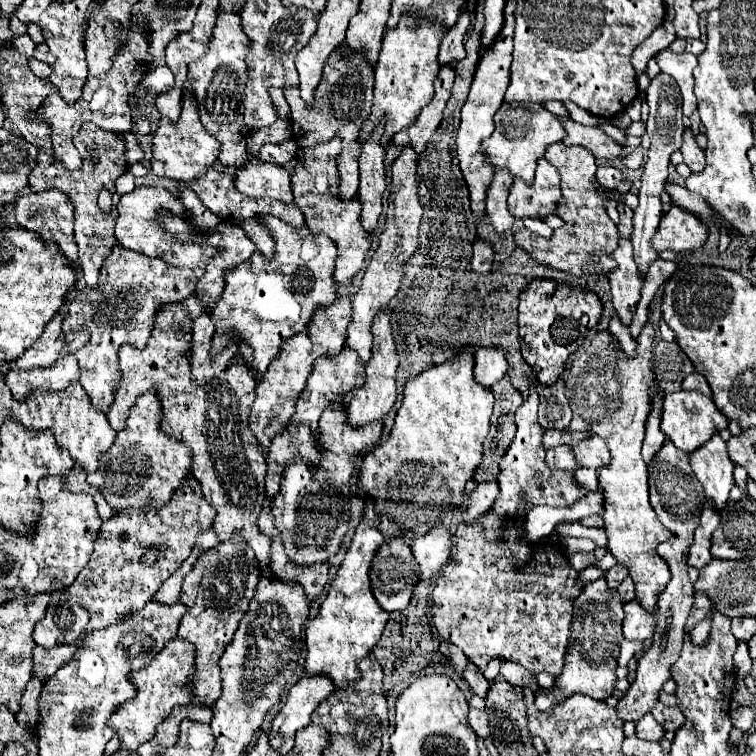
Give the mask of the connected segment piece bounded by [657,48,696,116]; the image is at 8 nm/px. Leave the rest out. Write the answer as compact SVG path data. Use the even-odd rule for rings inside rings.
M664 48L657 54L657 63L661 71L669 74L677 84L680 84L682 98L684 98L684 116L690 116L692 110L696 108L696 96L692 92L692 88L694 88L692 70L696 66L696 56L688 54L688 52L675 54ZM659 61L663 61L663 63L659 63Z

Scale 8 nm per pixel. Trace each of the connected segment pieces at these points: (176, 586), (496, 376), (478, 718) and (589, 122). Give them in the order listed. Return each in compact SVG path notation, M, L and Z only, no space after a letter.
M196 554L182 562L182 566L158 588L158 592L152 596L152 600L162 604L162 606L174 606L178 602L178 598L180 598L180 586L184 582L184 576L192 570L194 562L196 562Z
M478 348L474 354L474 380L486 388L496 384L508 370L500 348Z
M470 708L470 714L468 714L468 724L470 728L480 736L480 738L486 739L490 736L490 728L488 728L488 716L484 710L476 710L476 708Z
M566 101L564 102L567 110L569 111L570 117L585 126L595 127L598 122L598 117L590 114L589 112L584 111L582 108L574 104L573 102Z

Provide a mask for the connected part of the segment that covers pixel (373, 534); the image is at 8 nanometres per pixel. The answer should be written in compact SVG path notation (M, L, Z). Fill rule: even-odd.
M364 510L364 518L352 536L350 548L328 588L326 600L320 604L318 616L306 624L306 676L328 676L334 682L336 690L342 690L352 680L358 680L360 670L356 662L366 658L374 650L388 622L388 612L384 612L376 604L368 578L372 556L384 542L386 540L378 530L378 516L374 514L374 510Z

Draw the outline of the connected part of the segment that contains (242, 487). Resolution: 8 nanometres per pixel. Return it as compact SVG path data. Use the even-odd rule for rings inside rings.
M174 302L166 304L156 316L156 324L148 344L138 350L130 344L120 348L120 396L138 398L146 390L156 390L164 406L160 430L190 446L192 464L190 472L202 484L204 498L216 508L214 532L220 542L226 542L234 534L240 536L256 554L256 566L260 572L270 570L270 546L272 538L258 528L258 514L264 504L264 474L266 460L258 454L256 438L248 426L250 404L254 402L256 380L248 372L244 362L232 358L226 370L214 376L206 386L194 386L190 382L190 326L186 310Z

